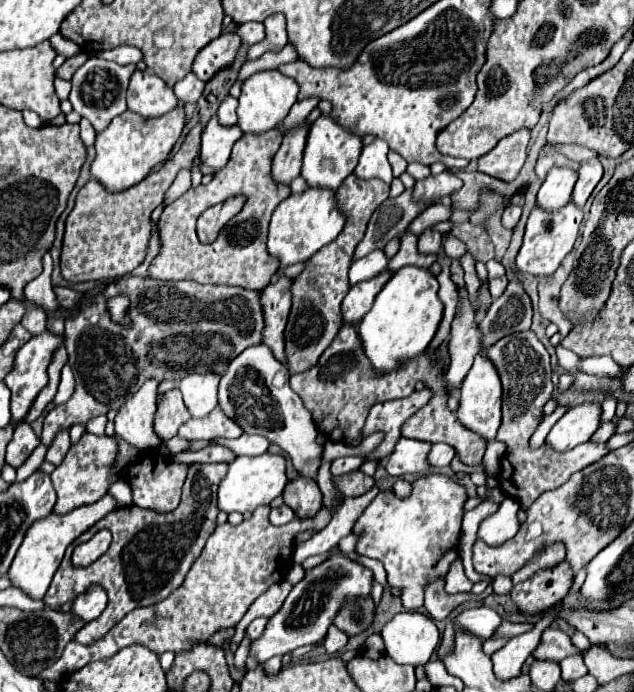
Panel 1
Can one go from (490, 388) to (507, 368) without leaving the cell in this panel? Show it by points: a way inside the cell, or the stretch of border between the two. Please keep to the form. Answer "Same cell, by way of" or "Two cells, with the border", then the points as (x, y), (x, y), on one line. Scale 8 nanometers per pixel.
Two cells, with the border (488, 357), (492, 360), (503, 387), (502, 424), (500, 429), (498, 429), (496, 440)

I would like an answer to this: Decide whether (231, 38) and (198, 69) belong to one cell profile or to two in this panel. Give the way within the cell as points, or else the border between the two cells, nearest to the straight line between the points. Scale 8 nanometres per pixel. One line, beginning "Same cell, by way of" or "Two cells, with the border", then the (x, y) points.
Same cell, by way of (207, 54)

